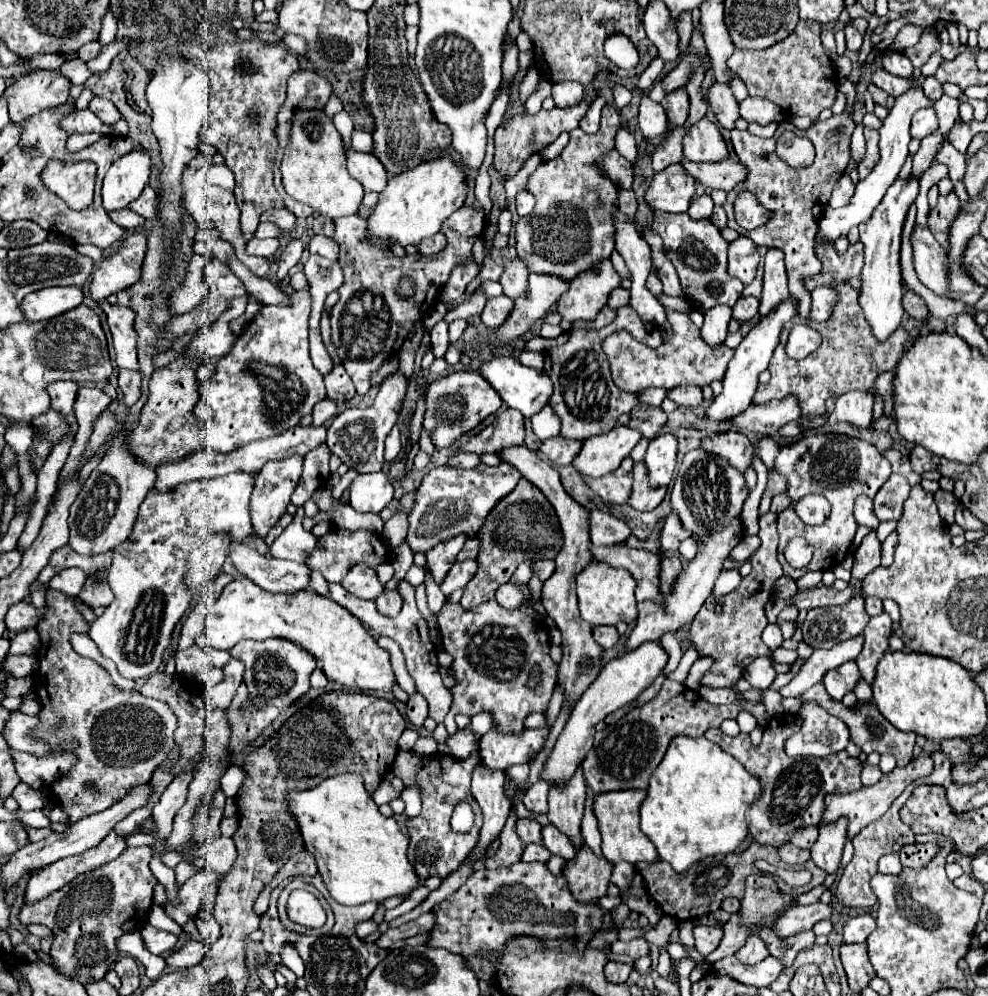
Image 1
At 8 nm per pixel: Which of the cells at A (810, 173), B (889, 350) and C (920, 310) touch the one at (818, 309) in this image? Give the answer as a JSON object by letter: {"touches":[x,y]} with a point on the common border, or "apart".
{"A":{"touches":[811,305]},"B":{"touches":[833,308]},"C":"apart"}

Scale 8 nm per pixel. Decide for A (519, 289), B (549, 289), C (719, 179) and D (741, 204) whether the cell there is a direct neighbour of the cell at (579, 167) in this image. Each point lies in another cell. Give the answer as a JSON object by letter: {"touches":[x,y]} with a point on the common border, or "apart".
{"A":{"touches":[524,264]},"B":{"touches":[550,274]},"C":"apart","D":"apart"}

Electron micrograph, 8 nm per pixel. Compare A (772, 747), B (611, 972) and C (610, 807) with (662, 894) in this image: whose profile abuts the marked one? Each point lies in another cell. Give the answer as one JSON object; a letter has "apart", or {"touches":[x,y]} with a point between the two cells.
{"A":{"touches":[764,844]},"B":"apart","C":{"touches":[646,862]}}

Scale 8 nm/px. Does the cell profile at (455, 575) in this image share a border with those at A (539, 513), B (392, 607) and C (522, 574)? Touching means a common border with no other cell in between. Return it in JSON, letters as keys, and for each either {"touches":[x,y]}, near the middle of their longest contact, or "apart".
{"A":{"touches":[474,573]},"B":"apart","C":"apart"}

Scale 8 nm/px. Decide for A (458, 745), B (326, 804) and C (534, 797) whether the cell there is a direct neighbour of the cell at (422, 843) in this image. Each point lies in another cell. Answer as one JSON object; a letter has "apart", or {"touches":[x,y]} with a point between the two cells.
{"A":{"touches":[465,757]},"B":{"touches":[410,861]},"C":"apart"}

